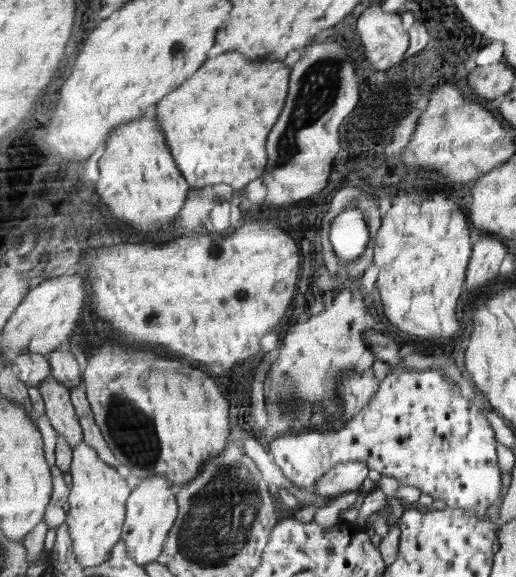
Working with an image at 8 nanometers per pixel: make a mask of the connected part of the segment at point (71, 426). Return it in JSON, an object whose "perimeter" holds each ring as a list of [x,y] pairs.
{"perimeter":[[[51,374],[40,384],[40,391],[46,404],[46,414],[57,435],[65,438],[71,448],[83,443],[84,430],[71,400],[71,389]]]}

